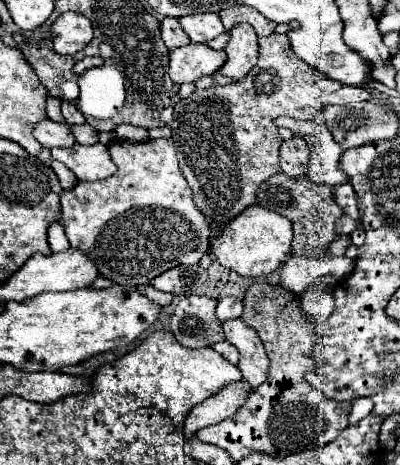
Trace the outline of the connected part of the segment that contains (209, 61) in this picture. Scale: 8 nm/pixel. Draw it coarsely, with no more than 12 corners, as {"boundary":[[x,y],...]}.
{"boundary":[[187,43],[169,53],[169,77],[193,83],[215,73],[225,51]]}

